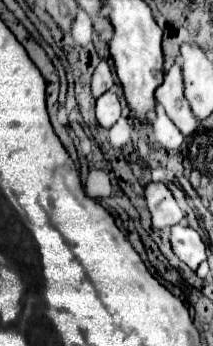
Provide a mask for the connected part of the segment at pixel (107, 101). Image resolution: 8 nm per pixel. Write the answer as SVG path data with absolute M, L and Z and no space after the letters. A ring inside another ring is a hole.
M107 90L101 98L97 98L97 122L103 128L111 128L121 116L121 102L113 90Z

